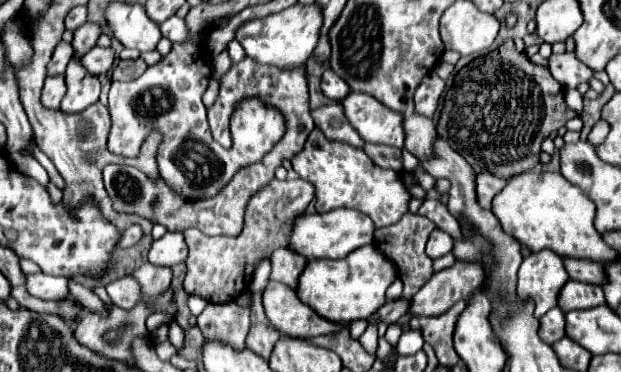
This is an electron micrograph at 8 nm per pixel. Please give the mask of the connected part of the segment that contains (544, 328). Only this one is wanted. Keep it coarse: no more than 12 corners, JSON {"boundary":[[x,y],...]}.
{"boundary":[[560,307],[540,319],[538,335],[550,345],[564,337]]}

